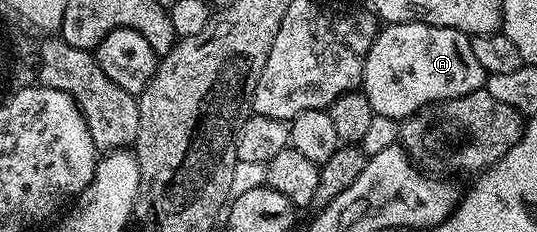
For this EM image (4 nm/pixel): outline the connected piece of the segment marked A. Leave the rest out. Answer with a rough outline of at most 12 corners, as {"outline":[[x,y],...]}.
{"outline":[[378,29],[361,86],[374,114],[412,117],[486,85],[470,35]]}

